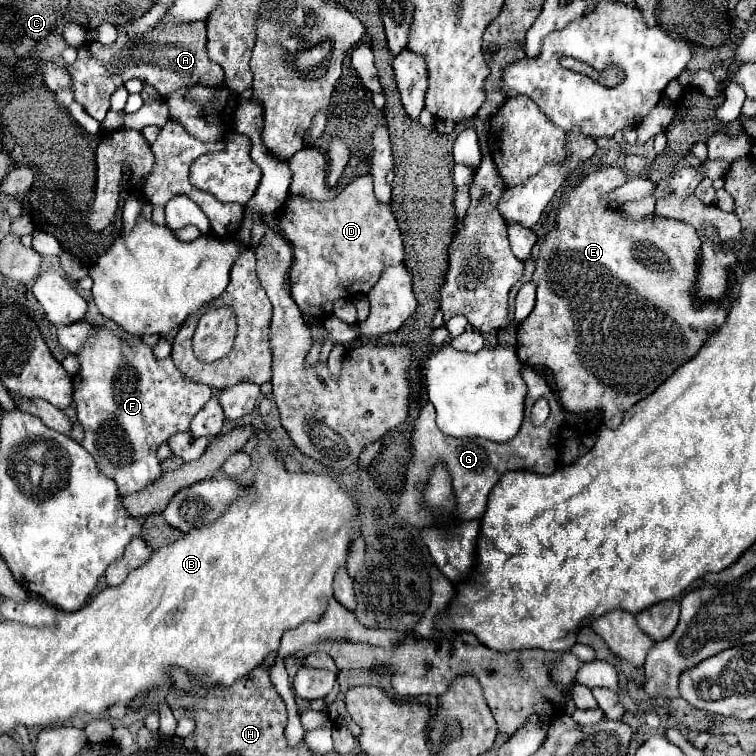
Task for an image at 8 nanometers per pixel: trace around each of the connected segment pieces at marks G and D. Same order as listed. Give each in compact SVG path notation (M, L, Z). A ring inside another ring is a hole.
M525 366L523 368L523 380L527 382L529 394L527 394L527 402L525 402L525 422L519 430L519 434L505 442L505 444L497 444L491 440L483 440L483 438L453 438L443 434L437 424L435 424L435 408L433 404L427 404L417 422L415 422L415 430L413 430L413 462L409 464L407 470L407 480L405 480L405 488L401 492L401 496L397 498L397 504L393 506L395 514L399 518L403 518L405 522L417 526L417 528L425 528L425 524L433 524L435 522L435 514L431 508L427 508L423 504L423 488L429 480L429 474L433 470L435 464L443 462L447 466L447 472L451 476L451 484L453 484L453 494L455 494L455 508L449 520L479 520L487 508L487 496L493 490L493 486L499 482L499 478L507 472L507 470L529 470L529 472L537 472L537 474L551 474L557 468L557 458L559 458L559 426L565 420L565 410L559 404L559 398L553 394L553 390L549 388L547 380L543 374L539 374L537 370ZM545 396L549 400L551 406L551 414L545 420L545 424L541 426L533 426L531 424L531 408L535 404L537 398Z
M369 174L355 178L335 200L317 202L293 196L281 212L279 230L293 246L289 290L307 316L331 314L337 298L367 294L387 266L403 264L403 238L391 204L375 198L373 178Z

